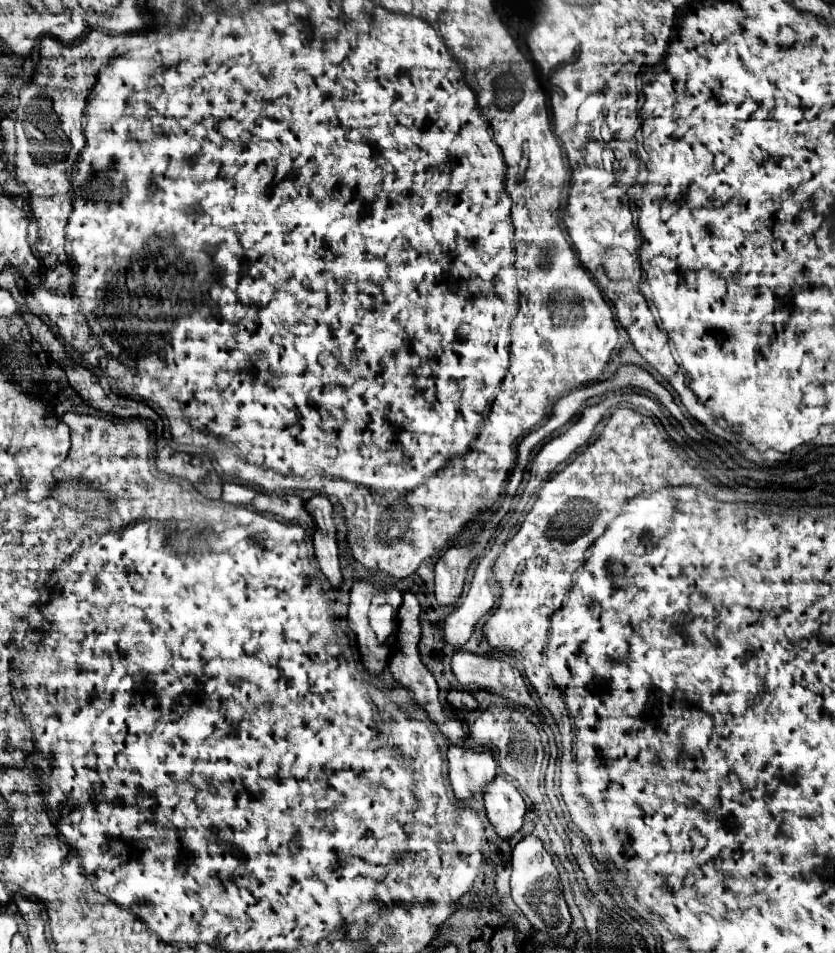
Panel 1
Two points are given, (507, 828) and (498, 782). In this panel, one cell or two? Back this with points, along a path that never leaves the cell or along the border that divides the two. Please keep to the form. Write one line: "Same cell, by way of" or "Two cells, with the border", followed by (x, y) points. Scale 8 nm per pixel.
Same cell, by way of (503, 805)

